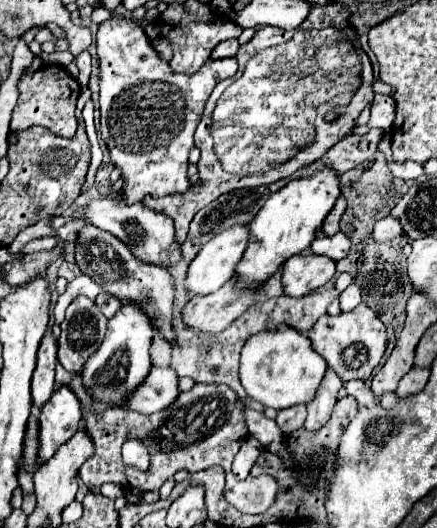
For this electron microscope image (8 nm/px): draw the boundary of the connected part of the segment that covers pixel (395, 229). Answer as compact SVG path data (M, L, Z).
M378 220L378 224L374 224L372 236L378 244L386 244L386 242L402 236L402 228L400 228L398 220Z

